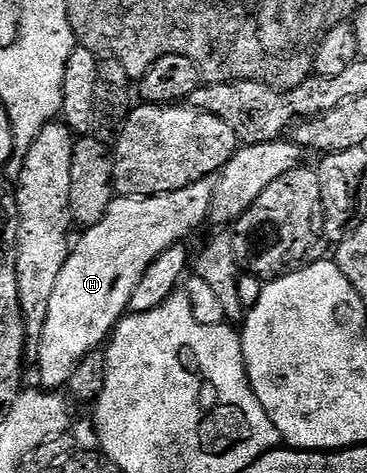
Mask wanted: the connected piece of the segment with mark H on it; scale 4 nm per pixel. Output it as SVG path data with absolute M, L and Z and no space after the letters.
M208 177L167 194L153 194L147 198L115 197L97 226L89 227L86 235L73 243L64 272L60 272L60 280L56 280L56 292L52 292L52 304L48 304L48 320L44 320L44 332L37 343L38 378L45 389L54 392L69 383L84 356L99 349L130 310L132 292L136 292L136 284L140 284L140 276L148 272L148 266L162 252L186 240L182 238L188 237L202 221L205 223L209 219L214 183L215 179Z

